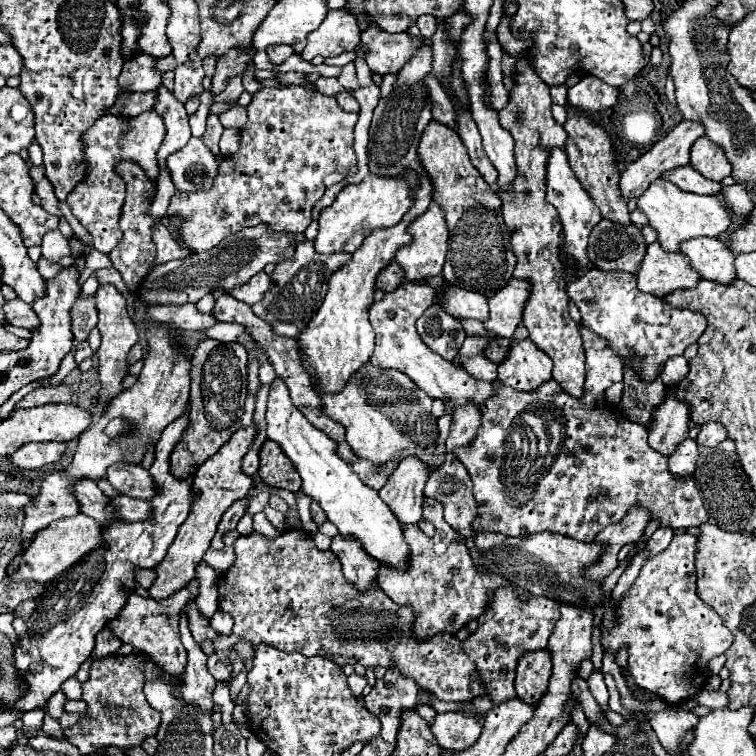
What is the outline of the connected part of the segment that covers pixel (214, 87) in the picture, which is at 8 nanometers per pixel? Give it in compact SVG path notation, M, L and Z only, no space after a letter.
M233 49L231 53L227 53L223 59L217 61L217 67L215 67L215 73L211 77L211 93L221 93L225 87L227 87L227 81L239 73L243 73L247 61L251 59L251 53L243 53L243 51L237 51Z

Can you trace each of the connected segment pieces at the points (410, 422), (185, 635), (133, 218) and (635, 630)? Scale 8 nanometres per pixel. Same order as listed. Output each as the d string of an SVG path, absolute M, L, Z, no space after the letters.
M365 369L365 379L351 377L351 381L345 385L345 389L341 393L321 395L321 399L323 399L323 413L327 413L331 419L339 421L345 427L345 431L347 431L345 439L351 445L351 449L359 457L375 463L375 467L383 467L399 451L403 451L401 459L409 457L409 455L417 455L425 463L433 465L431 469L435 469L437 465L443 463L443 453L433 455L433 447L435 447L435 441L437 441L437 419L433 419L433 415L431 415L433 399L429 395L425 395L401 371L395 371L395 369L371 369L371 373L367 373L367 369Z
M181 611L179 619L179 631L181 631L181 643L187 649L187 669L183 673L183 699L187 703L199 705L203 711L213 709L213 687L215 679L207 671L207 655L201 651L201 647L191 637L191 631L187 629L187 611Z
M123 161L123 165L117 165L117 173L125 179L127 183L127 199L123 205L123 213L121 213L121 229L123 229L123 239L121 243L109 253L113 267L123 275L123 281L127 283L127 289L135 295L135 285L141 283L141 279L147 275L147 271L153 267L153 259L155 259L155 245L151 241L151 227L153 227L153 219L147 215L149 209L149 199L147 199L147 191L153 189L151 183L147 181L143 169L131 161Z
M677 533L669 547L659 553L657 557L649 557L635 579L633 587L627 591L625 599L617 607L617 627L607 635L603 633L601 645L603 649L617 651L621 645L627 645L629 651L629 673L635 677L635 683L643 689L649 689L663 697L667 703L675 705L685 699L689 699L693 693L699 691L699 687L707 681L707 661L715 655L721 655L729 649L733 643L733 633L725 629L723 619L699 599L697 587L695 587L695 543L697 537L687 533Z

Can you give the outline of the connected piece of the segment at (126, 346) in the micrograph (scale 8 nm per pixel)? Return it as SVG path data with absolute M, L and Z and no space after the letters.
M101 285L95 293L97 297L97 311L99 311L99 323L97 329L101 331L101 345L97 349L97 375L101 381L101 391L99 391L99 401L103 401L105 405L123 391L123 379L129 373L129 365L127 365L127 353L131 351L131 347L137 343L137 329L135 323L129 319L127 315L127 305L123 295L113 287L113 285Z

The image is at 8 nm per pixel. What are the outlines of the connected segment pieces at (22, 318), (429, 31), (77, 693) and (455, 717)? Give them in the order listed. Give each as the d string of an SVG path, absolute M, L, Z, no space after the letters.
M19 299L5 301L3 311L5 311L5 317L11 325L25 327L25 329L35 329L39 325L39 319L37 319L35 311L25 301L19 301Z
M421 15L421 17L417 19L417 27L419 27L421 35L429 39L429 37L435 33L435 29L437 29L437 19L435 19L433 15Z
M69 677L63 685L61 685L63 693L67 695L67 699L81 699L81 683L77 681L77 677Z
M439 713L429 727L443 749L457 751L469 749L481 733L479 721L459 713Z

